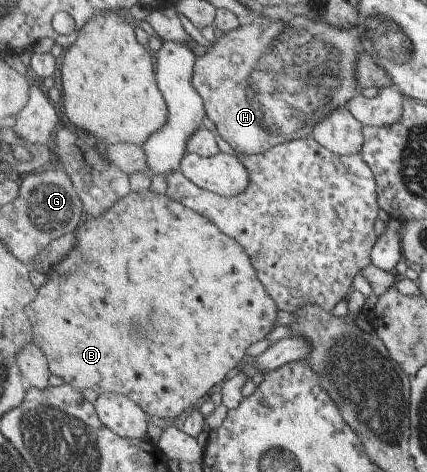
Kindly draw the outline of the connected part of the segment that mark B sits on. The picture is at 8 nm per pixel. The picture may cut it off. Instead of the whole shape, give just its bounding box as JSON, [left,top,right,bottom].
[27,189,279,420]

